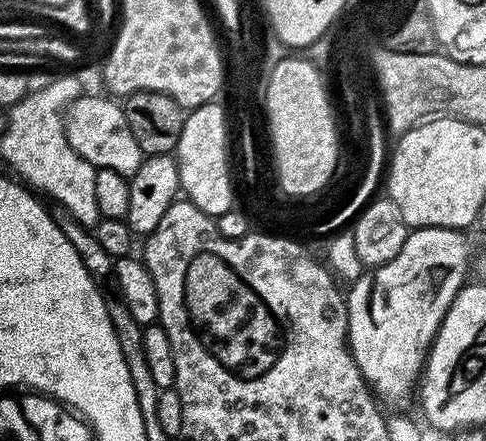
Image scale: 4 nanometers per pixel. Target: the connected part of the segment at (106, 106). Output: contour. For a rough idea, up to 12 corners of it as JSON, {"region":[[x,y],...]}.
{"region":[[82,93],[65,114],[73,151],[132,176],[143,161],[124,105]]}

